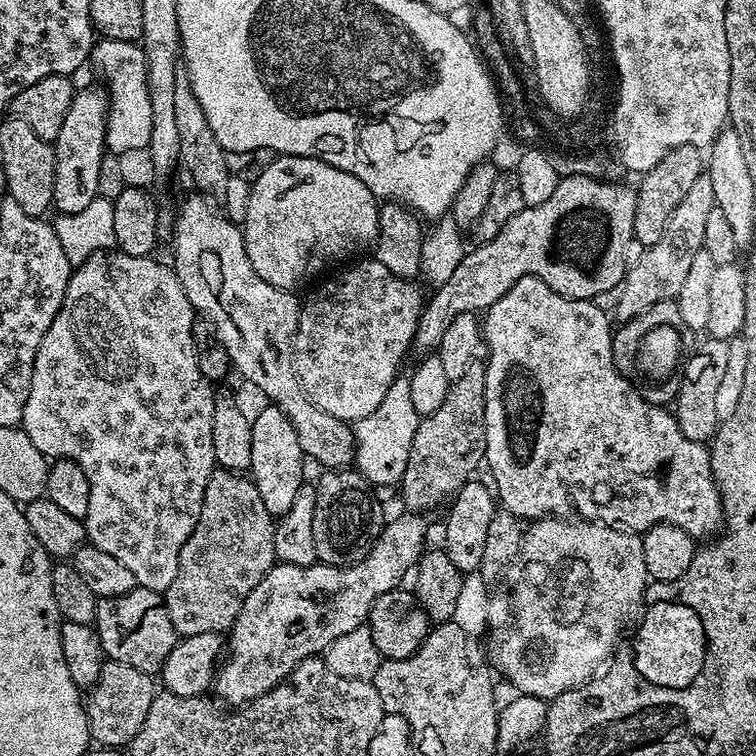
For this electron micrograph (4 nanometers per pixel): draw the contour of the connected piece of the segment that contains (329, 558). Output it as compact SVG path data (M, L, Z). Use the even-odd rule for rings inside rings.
M347 467L324 470L321 473L320 480L315 481L314 550L316 558L319 563L346 568L349 564L356 564L362 558L366 558L366 554L372 549L372 543L376 541L380 529L386 523L386 516L380 513L380 508L376 505L375 498L372 497L373 489L359 471Z

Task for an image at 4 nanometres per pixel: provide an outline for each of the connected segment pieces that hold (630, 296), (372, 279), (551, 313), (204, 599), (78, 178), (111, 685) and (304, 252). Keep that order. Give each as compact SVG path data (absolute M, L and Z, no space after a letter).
M705 174L698 178L698 182L694 182L694 186L690 186L682 202L674 206L674 214L670 214L670 222L666 222L662 238L647 245L638 262L627 265L624 282L619 287L621 297L614 311L615 319L617 316L620 320L634 322L638 314L645 312L650 306L676 299L676 295L682 290L694 254L701 252L704 247L706 218L714 207L714 186L710 186L710 178Z
M364 258L359 262L353 263L353 268L345 267L337 280L325 279L320 289L313 294L309 300L303 301L300 309L300 321L298 322L298 330L294 341L294 359L296 362L296 376L300 379L302 390L306 390L306 394L310 398L310 402L314 402L314 406L318 406L318 410L326 410L326 414L334 414L334 418L345 422L355 422L366 418L366 414L374 414L374 410L378 410L378 402L382 402L382 398L386 398L386 390L390 390L390 386L398 378L396 367L404 360L404 351L407 353L412 347L412 339L414 332L418 326L418 318L420 313L424 311L426 303L425 293L420 293L415 283L399 280L390 270L386 270L386 266L382 266L382 262L378 262L375 258Z
M527 276L526 278L518 278L518 282L514 282L514 286L510 286L510 290L506 290L506 294L502 294L502 298L498 298L498 302L494 302L494 306L490 306L483 313L482 316L482 340L486 345L486 352L488 348L488 360L484 364L486 370L486 450L484 455L486 457L486 468L492 471L491 483L494 485L495 495L498 497L499 503L502 505L503 511L513 512L514 515L523 518L528 522L535 522L541 518L551 517L553 514L564 514L567 508L573 508L577 517L599 521L602 524L610 524L613 526L619 526L627 531L637 534L643 534L648 529L654 527L655 524L673 524L678 526L682 530L686 530L686 534L690 534L694 538L708 538L713 535L721 527L724 519L724 506L720 500L720 492L716 488L715 478L712 477L711 472L711 454L709 449L705 447L699 440L691 440L686 438L686 434L682 434L682 430L678 426L675 415L667 407L659 404L649 404L644 399L643 395L639 391L635 392L632 389L633 381L629 379L623 371L620 372L616 369L616 360L612 357L612 328L608 325L608 319L610 320L609 313L599 309L593 301L590 300L571 300L565 296L559 296L554 290L550 290L550 286L546 286L546 282L542 282L538 278L533 276Z
M217 467L206 482L202 514L178 554L178 574L162 593L170 622L181 637L211 632L227 633L242 602L277 563L274 550L276 525L251 475Z
M103 87L84 88L73 95L70 110L58 138L54 142L56 165L54 166L54 194L52 202L57 213L86 210L96 200L98 169L106 154L106 130L108 129L108 94Z
M105 659L102 674L98 674L98 682L86 696L88 734L97 745L120 750L131 744L132 739L138 734L138 730L142 730L142 722L146 722L146 714L150 714L150 706L158 691L157 685L152 685L152 680L153 677L149 673L134 670L134 666L126 666L126 662Z
M283 154L272 165L259 169L255 174L242 231L250 266L254 266L254 270L258 270L258 278L270 282L270 286L296 292L315 276L323 277L323 272L331 264L343 265L364 254L359 252L367 248L369 251L375 245L380 234L381 205L377 196L358 178L354 178L354 174L346 174L346 170L338 170L318 158Z

